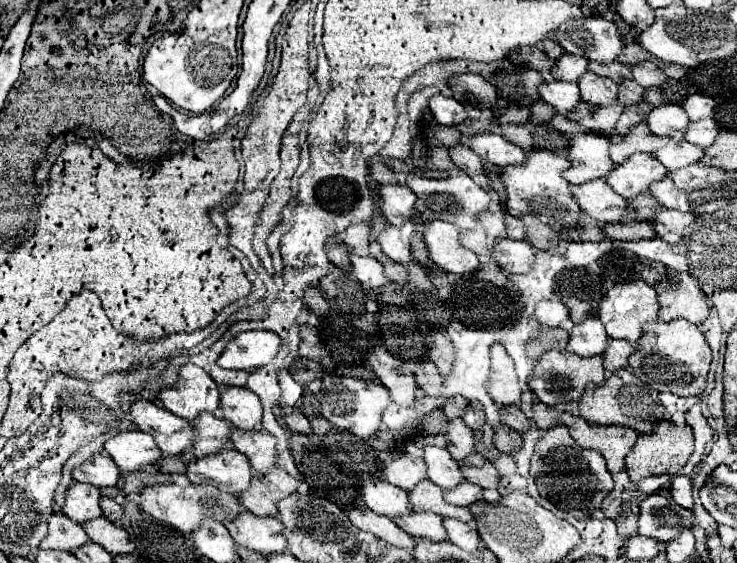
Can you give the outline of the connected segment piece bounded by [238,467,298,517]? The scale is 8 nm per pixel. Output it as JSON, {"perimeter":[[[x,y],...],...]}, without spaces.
{"perimeter":[[[274,467],[266,477],[256,477],[250,483],[250,489],[246,493],[238,493],[238,501],[244,509],[256,513],[256,515],[270,515],[278,517],[276,503],[288,495],[292,495],[298,487],[298,481],[290,477],[284,469]]]}

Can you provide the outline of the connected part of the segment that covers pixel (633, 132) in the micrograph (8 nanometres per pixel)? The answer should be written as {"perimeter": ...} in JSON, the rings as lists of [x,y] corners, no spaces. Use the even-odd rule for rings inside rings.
{"perimeter":[[[646,123],[634,125],[634,129],[630,129],[630,133],[626,133],[626,137],[622,137],[620,143],[610,145],[610,159],[618,165],[636,151],[652,153],[654,149],[658,149],[658,147],[662,147],[666,143],[668,143],[668,137],[652,135],[650,129],[646,127]]]}

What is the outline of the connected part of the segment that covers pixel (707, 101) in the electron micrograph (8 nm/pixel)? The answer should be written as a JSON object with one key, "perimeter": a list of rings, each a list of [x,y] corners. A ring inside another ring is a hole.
{"perimeter":[[[694,93],[694,95],[688,95],[684,101],[682,101],[682,107],[686,109],[686,115],[690,121],[696,121],[696,119],[704,119],[708,115],[714,113],[714,99],[708,97],[708,95],[700,95],[700,93]]]}

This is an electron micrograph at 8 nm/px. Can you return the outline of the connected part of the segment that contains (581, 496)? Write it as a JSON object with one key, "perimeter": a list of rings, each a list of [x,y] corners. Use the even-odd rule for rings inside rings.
{"perimeter":[[[556,423],[550,429],[540,431],[540,439],[534,447],[534,455],[530,459],[530,475],[536,479],[538,493],[542,497],[558,495],[560,499],[568,497],[568,505],[572,509],[582,511],[582,515],[590,517],[592,509],[600,509],[604,497],[612,489],[612,475],[606,469],[604,457],[594,449],[580,447],[568,433],[566,425]],[[586,511],[586,513],[584,513]]]}

